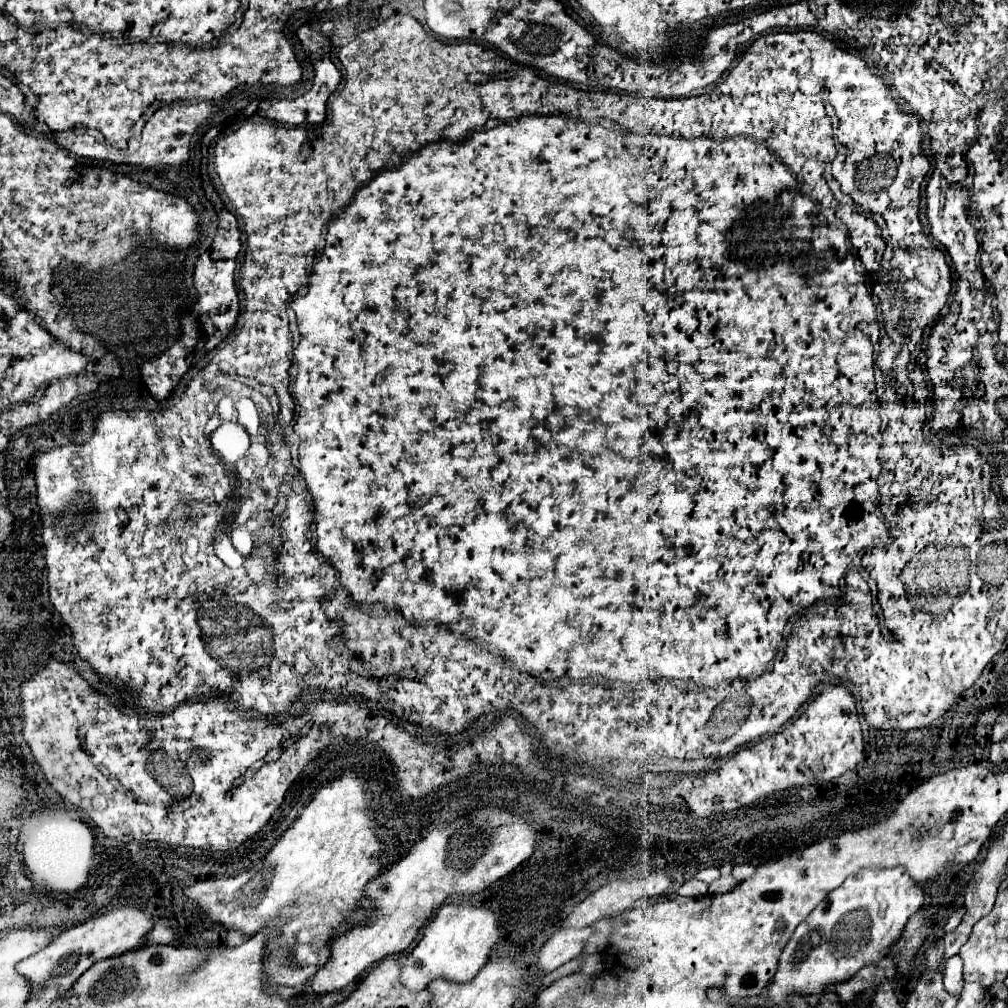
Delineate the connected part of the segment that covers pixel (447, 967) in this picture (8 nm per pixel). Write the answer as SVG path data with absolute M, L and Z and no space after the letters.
M445 904L437 910L433 922L423 932L423 938L419 940L419 944L413 948L413 952L403 962L401 984L419 992L419 990L425 990L427 984L435 978L447 978L451 982L471 982L471 978L475 978L475 974L479 974L479 970L485 966L497 936L499 936L497 918L491 910L481 908L481 906L469 906L469 904Z

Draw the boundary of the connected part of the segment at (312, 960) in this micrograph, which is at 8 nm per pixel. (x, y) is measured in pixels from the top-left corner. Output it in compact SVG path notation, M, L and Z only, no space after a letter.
M307 944L295 946L295 954L293 956L295 956L295 962L301 964L301 966L305 966L305 964L317 964L319 962L317 952L311 946L307 946Z

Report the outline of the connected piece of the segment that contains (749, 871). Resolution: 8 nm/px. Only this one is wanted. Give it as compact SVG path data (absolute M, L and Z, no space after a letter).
M736 864L733 866L732 875L738 882L743 882L750 878L755 872L755 867L751 864Z

